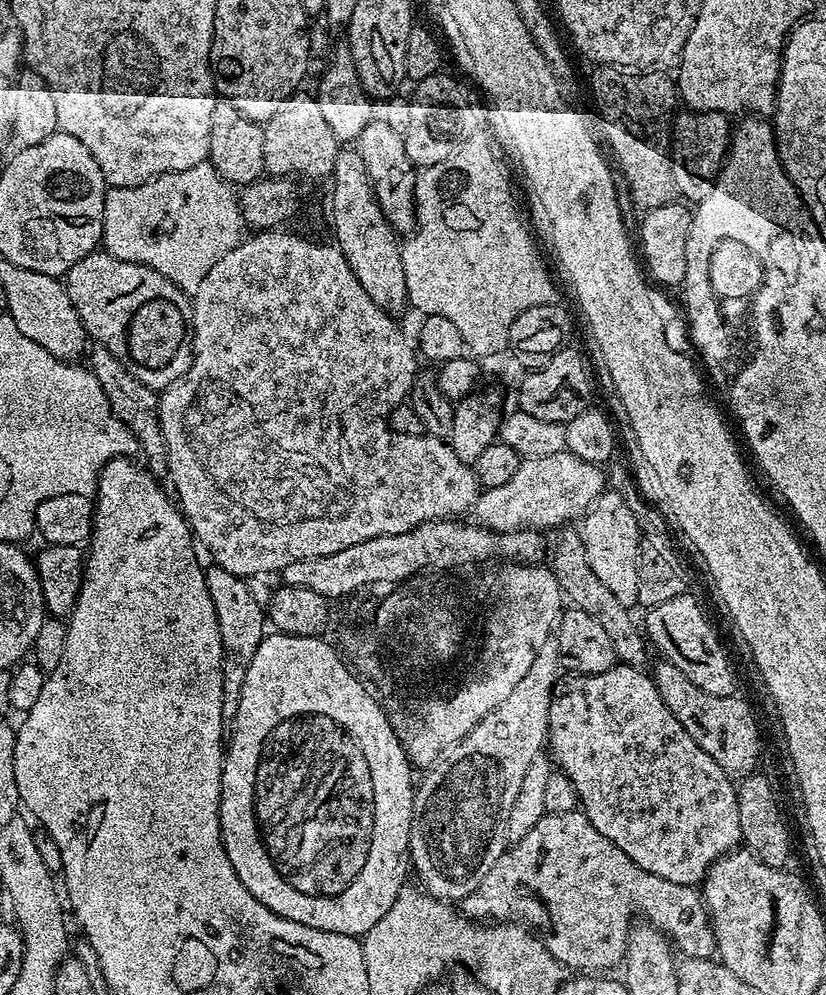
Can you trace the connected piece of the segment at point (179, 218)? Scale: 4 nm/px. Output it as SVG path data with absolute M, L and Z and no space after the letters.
M207 162L190 166L190 170L156 176L142 186L108 188L104 193L103 251L119 260L150 266L189 294L198 290L202 278L210 274L210 266L214 266L222 254L230 254L245 236L246 225L237 189L217 176L214 166Z

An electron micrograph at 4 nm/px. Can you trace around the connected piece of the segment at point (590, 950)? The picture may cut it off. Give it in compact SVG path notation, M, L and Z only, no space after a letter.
M575 810L568 813L547 813L538 822L538 826L534 826L534 830L530 830L530 834L526 834L526 838L515 841L503 854L498 858L498 862L494 862L494 866L490 866L490 871L486 874L486 878L482 878L480 885L465 898L459 901L459 911L463 913L467 919L477 922L519 922L534 930L535 935L543 944L546 951L564 966L565 969L577 968L576 972L580 974L604 974L607 968L623 965L624 955L628 946L628 929L634 923L632 915L635 912L641 912L641 917L646 918L647 923L656 925L669 941L674 945L675 951L681 957L690 960L711 960L717 955L716 948L716 929L712 923L711 916L708 915L708 907L704 904L704 897L695 887L687 884L679 884L678 882L666 882L666 878L658 878L658 874L650 874L646 870L642 870L630 858L626 858L626 854L622 854L622 850L618 850L618 846L614 846L614 842L610 842L610 838L605 838L603 834L598 834L598 830L594 830L594 826L585 818L583 811Z

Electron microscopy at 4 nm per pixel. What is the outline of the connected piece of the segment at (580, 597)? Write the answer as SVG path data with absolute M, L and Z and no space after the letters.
M561 527L556 534L556 545L553 548L551 545L550 548L551 556L553 552L550 567L554 578L558 578L558 586L567 603L571 607L586 610L590 618L595 618L606 629L606 634L610 637L610 646L614 646L614 654L619 663L643 669L644 663L648 660L648 652L650 653L650 644L641 625L639 628L632 621L632 616L628 613L631 612L629 605L618 602L618 598L614 598L614 593L598 579L598 574L594 574L594 569L590 567L590 561L586 558L586 546L582 546L582 538L575 527Z

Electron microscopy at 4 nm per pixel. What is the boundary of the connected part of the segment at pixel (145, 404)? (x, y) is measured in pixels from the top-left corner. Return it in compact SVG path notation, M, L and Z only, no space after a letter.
M99 346L93 349L93 352L91 349L87 353L86 360L89 360L87 363L90 365L90 371L98 378L104 396L110 402L110 410L114 410L114 414L134 434L139 451L144 451L144 456L148 459L147 471L157 478L163 477L168 470L168 455L160 430L157 393L138 382L138 378L134 378L134 374L130 374L130 370L126 370L126 366L122 366L122 362L118 362L118 358L110 354L110 350Z

